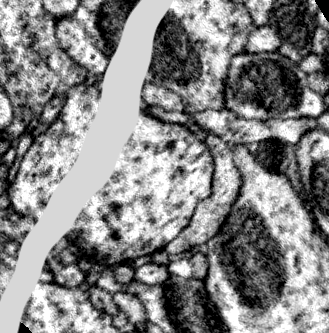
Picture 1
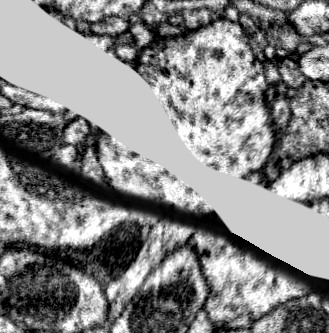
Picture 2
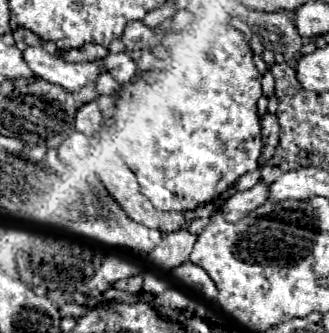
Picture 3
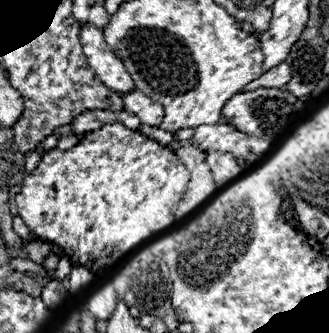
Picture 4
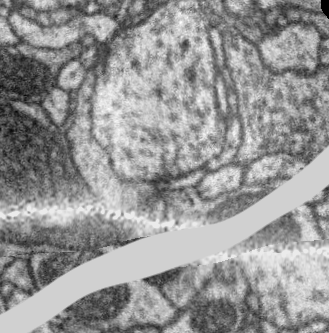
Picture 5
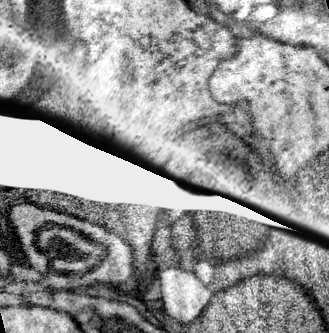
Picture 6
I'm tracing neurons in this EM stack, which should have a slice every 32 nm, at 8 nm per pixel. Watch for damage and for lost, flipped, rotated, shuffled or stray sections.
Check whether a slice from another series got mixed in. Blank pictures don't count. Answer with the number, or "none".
6

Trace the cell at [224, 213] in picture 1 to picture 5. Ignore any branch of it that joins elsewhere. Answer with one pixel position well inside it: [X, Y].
[94, 164]

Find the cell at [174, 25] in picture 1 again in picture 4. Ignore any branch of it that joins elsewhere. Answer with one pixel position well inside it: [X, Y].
[187, 52]

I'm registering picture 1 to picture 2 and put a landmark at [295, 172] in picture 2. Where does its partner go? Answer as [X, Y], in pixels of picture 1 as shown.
[81, 58]

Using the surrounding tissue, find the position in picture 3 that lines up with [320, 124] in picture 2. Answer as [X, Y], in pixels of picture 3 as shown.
[309, 141]

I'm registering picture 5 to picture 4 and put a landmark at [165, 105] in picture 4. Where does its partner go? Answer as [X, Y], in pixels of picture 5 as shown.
[207, 203]

